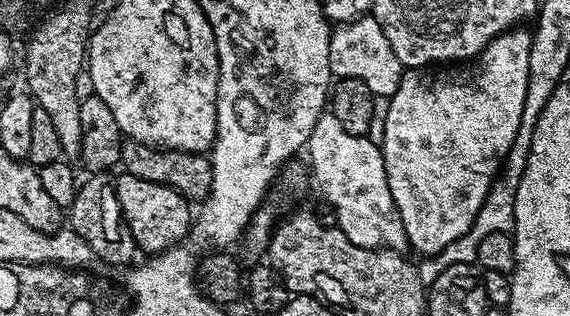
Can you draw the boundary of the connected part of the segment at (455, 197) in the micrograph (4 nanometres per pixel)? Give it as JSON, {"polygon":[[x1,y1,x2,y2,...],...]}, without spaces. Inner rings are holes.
{"polygon":[[516,27,508,29,506,33,497,35,479,52,479,56,466,63,451,63,446,67,424,67,421,69,407,69,404,72,397,91,390,98,389,115,385,120,385,137,382,146,383,162,385,163,385,175,389,179,389,191,393,195,393,203,403,220,407,244,413,250,423,253,424,258,433,257,440,253,449,243,461,239,473,227,485,199,489,195,492,183,504,168,509,151,519,134,523,111,527,107,527,88,529,87,529,55,531,54,530,28]]}

